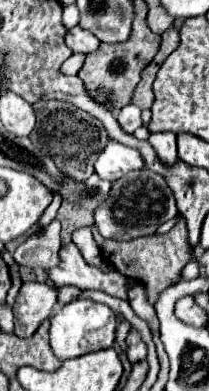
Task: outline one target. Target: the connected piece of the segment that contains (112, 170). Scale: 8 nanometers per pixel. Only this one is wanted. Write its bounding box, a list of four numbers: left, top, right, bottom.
[94,141,144,181]

